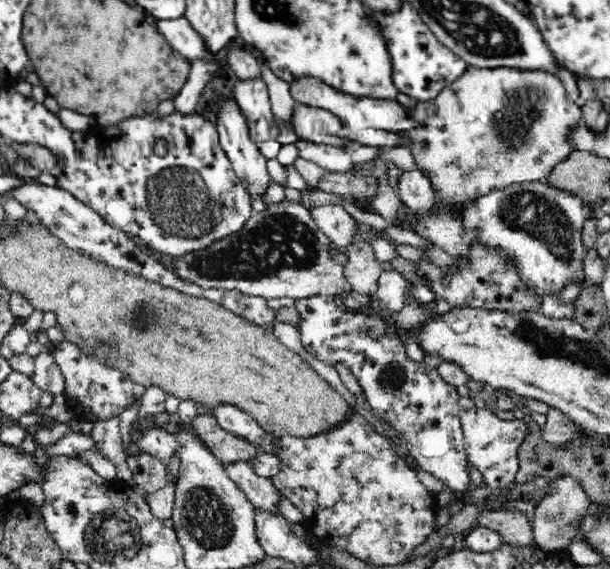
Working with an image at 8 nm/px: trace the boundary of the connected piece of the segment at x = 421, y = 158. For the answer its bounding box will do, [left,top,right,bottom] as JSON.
[383,65,584,253]

